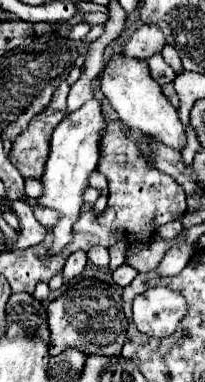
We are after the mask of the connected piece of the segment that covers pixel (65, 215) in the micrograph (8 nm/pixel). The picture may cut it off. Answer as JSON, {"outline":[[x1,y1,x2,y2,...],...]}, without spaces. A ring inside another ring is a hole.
{"outline":[[88,100,82,108,78,108,74,114,70,114,66,120,62,120,52,134,50,156,48,156,46,170,44,170,44,176,42,176,44,192,36,200,38,206,54,208,60,214,54,228,50,228,50,232,54,236,50,252,60,252,72,240,70,234,72,234,72,224,76,222,76,218,80,214,82,190,88,186,88,174,92,170,96,170,96,166,98,166,100,130,104,126,102,122,104,122,104,118,102,118,102,112,100,112,100,102,98,100]]}

